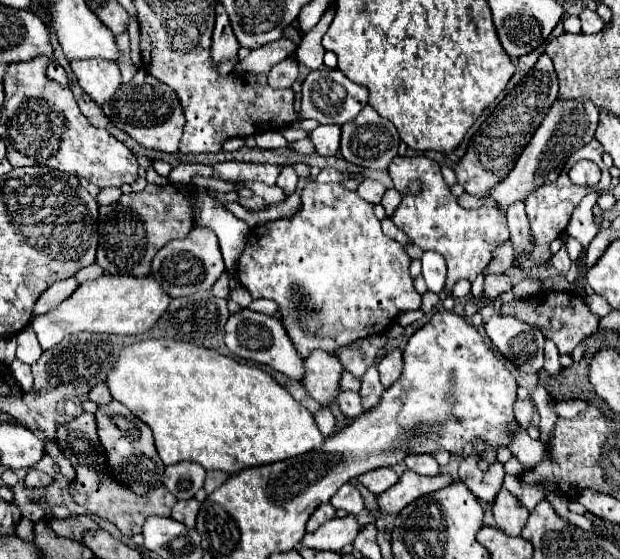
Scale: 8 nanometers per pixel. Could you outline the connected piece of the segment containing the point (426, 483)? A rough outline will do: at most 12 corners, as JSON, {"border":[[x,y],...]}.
{"border":[[406,470],[378,494],[384,514],[398,514],[416,498],[454,482],[450,474],[418,476]]}

